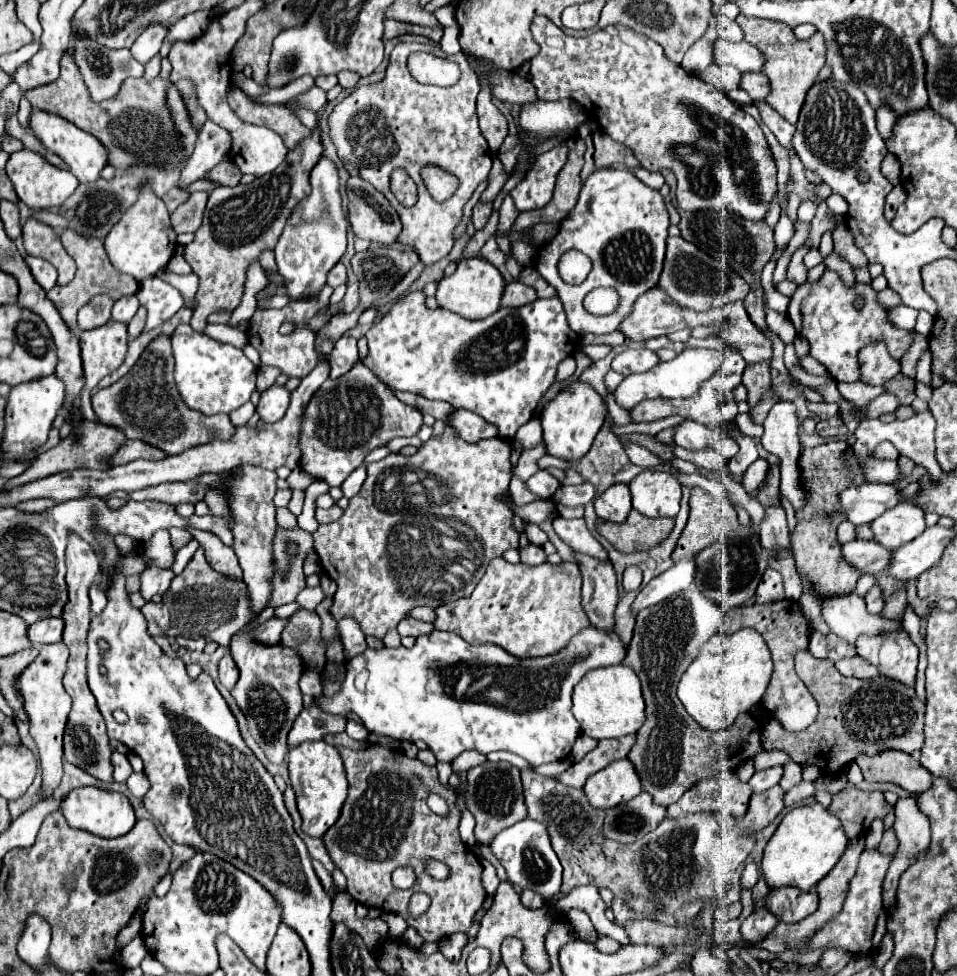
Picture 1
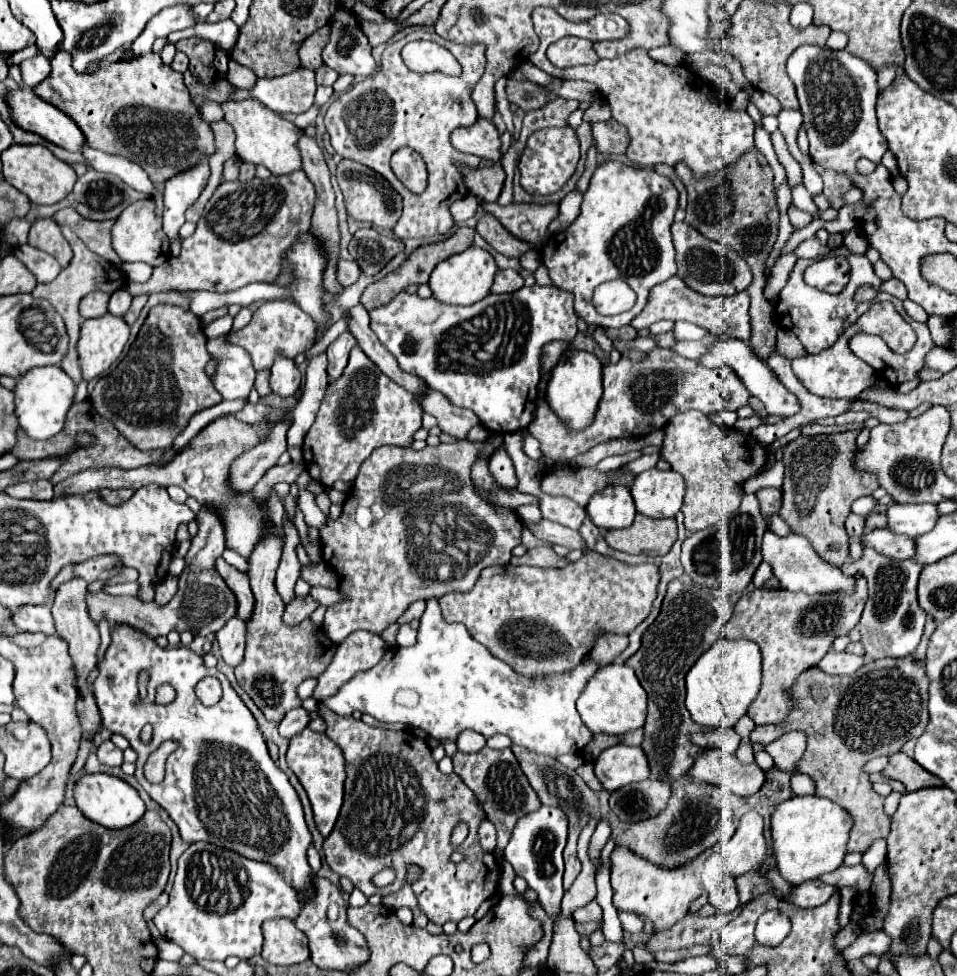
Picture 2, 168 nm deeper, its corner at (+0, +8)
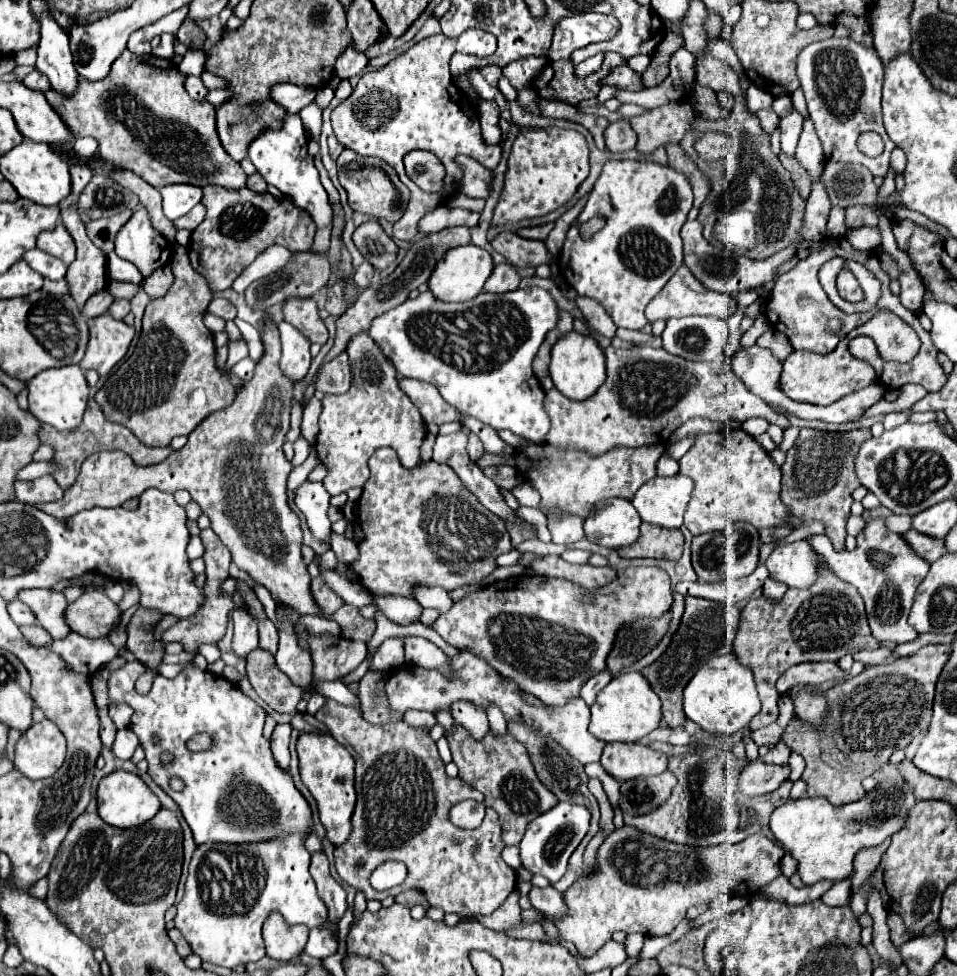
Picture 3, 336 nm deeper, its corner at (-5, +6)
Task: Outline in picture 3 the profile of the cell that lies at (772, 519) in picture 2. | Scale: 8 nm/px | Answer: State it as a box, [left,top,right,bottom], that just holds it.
[809,518,929,644]

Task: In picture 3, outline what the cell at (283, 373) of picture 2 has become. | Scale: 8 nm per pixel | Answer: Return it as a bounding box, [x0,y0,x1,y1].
[279,320,311,382]

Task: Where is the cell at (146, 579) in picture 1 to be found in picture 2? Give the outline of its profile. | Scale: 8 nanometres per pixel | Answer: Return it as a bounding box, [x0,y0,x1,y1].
[104,582,140,596]

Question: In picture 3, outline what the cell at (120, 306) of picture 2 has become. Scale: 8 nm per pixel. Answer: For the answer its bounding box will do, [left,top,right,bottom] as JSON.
[109,300,129,320]

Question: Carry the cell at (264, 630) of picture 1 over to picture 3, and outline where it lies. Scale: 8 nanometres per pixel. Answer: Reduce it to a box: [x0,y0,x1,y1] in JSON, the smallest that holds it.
[311,576,345,614]

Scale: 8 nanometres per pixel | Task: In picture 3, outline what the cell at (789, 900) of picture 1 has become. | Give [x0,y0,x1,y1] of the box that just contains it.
[821,880,851,906]

